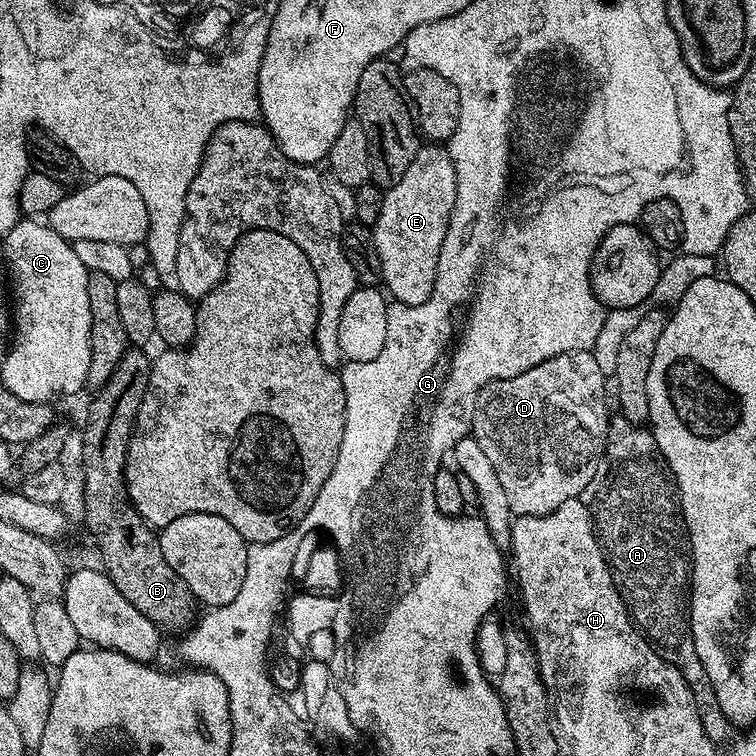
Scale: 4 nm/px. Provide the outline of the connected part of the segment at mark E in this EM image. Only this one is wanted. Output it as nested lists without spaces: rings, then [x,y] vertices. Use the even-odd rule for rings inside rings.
[[[436,142],[425,143],[414,154],[414,162],[410,162],[406,174],[384,192],[382,214],[378,214],[378,222],[370,228],[381,262],[382,284],[395,303],[418,306],[430,298],[438,254],[455,205],[456,175],[447,147]]]

